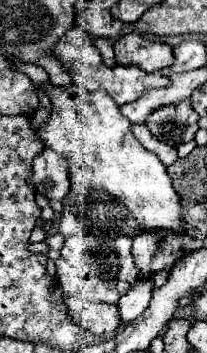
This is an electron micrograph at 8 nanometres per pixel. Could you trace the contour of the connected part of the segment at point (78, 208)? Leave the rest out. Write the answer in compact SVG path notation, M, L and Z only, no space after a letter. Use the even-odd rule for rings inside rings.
M75 83L67 87L55 87L55 85L41 85L45 95L51 101L51 113L49 123L45 121L35 133L41 143L45 143L47 149L57 151L69 165L71 165L71 191L63 199L65 211L73 211L87 227L89 233L95 237L111 237L115 235L129 235L135 237L141 233L141 227L145 231L155 231L159 227L165 227L169 231L183 231L181 221L181 199L173 191L171 179L167 175L167 169L159 161L159 157L151 151L147 151L131 133L131 123L127 123L127 117L119 111L119 107L111 101L111 97L105 91L87 91Z

